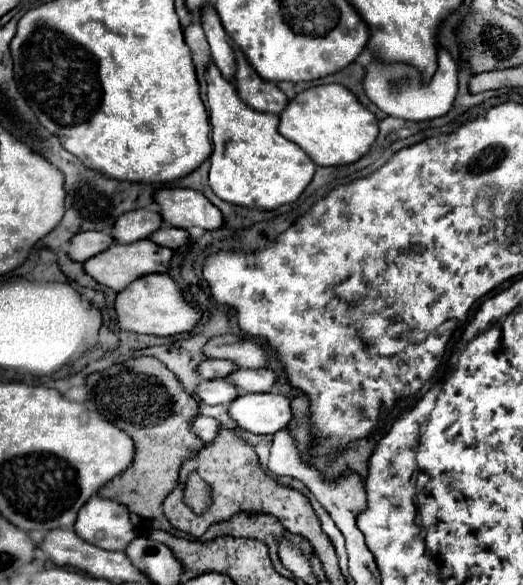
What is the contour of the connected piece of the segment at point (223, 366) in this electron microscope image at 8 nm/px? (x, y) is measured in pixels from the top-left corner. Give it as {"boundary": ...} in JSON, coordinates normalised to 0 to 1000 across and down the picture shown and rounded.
{"boundary":[[[390,615],[379,626],[379,639],[390,650],[402,650],[402,646],[432,646],[447,632],[455,632],[455,626],[444,622],[440,615]]]}

